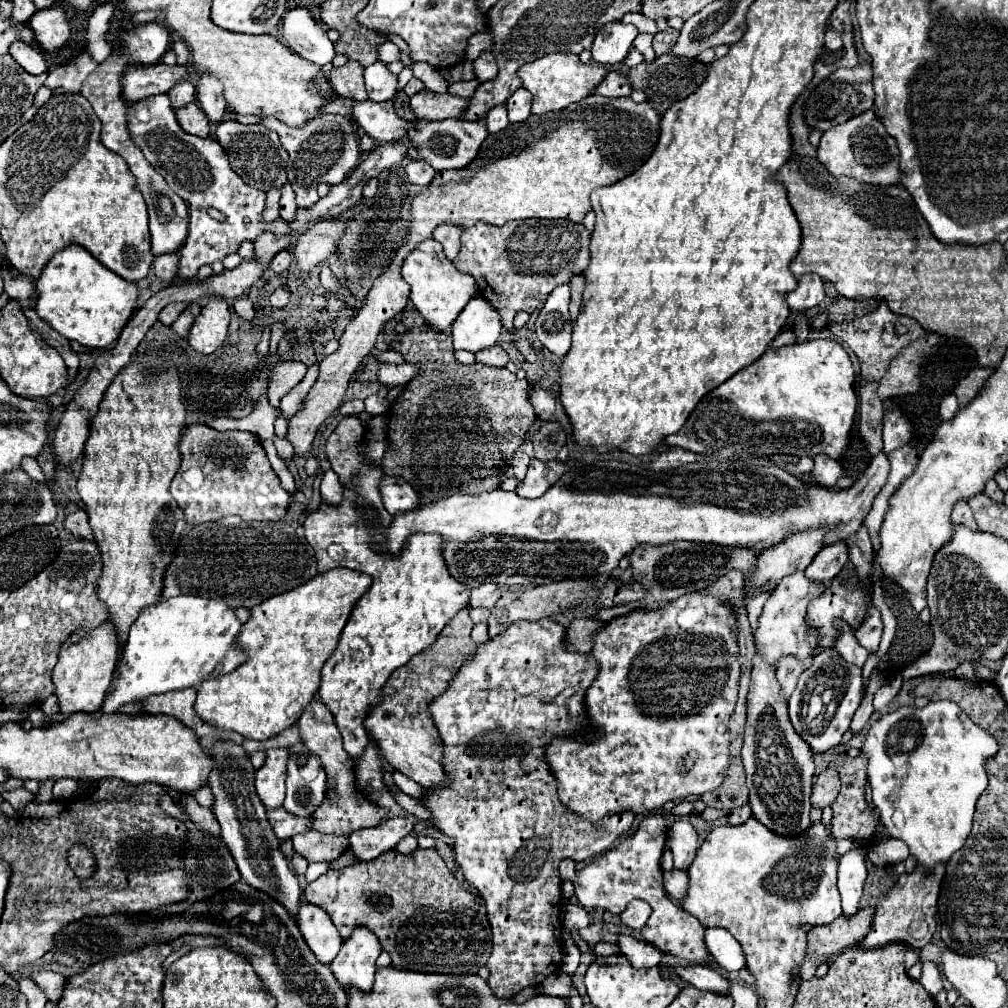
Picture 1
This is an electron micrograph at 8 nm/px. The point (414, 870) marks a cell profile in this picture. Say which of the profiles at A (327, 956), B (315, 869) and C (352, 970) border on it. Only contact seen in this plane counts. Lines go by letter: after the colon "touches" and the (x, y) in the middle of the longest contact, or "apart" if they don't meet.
A: touches (329, 918)
B: touches (320, 874)
C: touches (370, 931)

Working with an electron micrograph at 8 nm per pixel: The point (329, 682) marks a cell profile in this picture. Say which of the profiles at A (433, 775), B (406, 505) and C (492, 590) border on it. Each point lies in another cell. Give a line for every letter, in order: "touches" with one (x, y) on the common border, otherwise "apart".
A: touches (401, 666)
B: touches (382, 498)
C: touches (469, 598)

